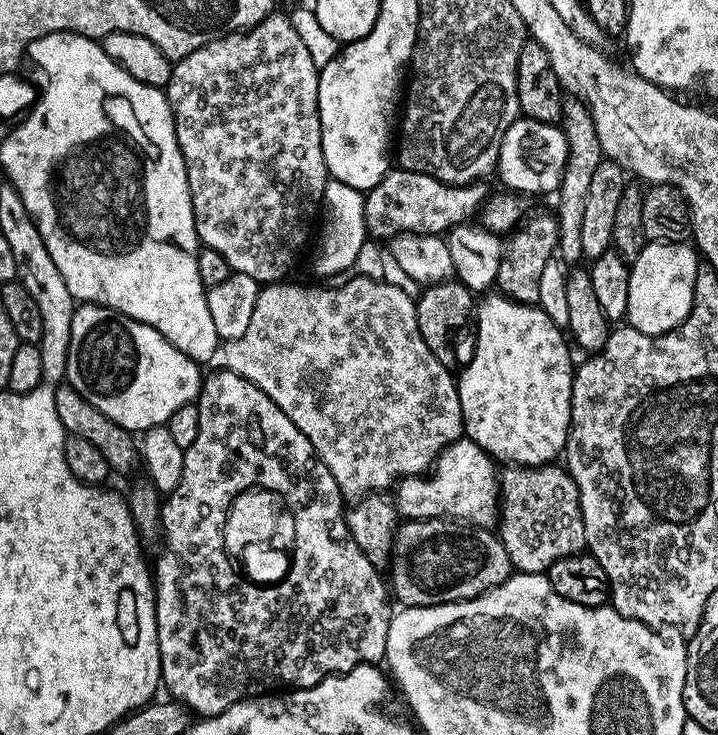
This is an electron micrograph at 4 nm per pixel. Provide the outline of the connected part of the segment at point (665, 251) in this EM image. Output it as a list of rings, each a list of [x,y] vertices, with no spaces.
[[[647,243],[638,254],[638,258],[631,261],[628,273],[628,315],[627,323],[636,328],[644,336],[661,336],[663,332],[674,330],[690,314],[694,302],[694,282],[698,267],[698,252],[695,247],[681,243]]]

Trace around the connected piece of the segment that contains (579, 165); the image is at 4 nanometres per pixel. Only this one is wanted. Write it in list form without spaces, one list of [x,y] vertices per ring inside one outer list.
[[[567,97],[563,101],[563,112],[560,127],[566,134],[568,146],[567,165],[564,167],[563,178],[557,189],[558,210],[556,217],[559,222],[559,242],[557,253],[559,259],[568,266],[577,265],[583,259],[582,250],[582,221],[586,212],[586,195],[590,190],[591,175],[604,159],[601,143],[598,142],[597,131],[594,130],[593,120],[583,100],[579,97]]]

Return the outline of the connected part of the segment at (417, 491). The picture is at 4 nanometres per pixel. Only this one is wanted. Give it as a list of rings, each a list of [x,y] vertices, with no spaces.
[[[467,438],[456,440],[441,450],[431,474],[406,476],[395,485],[397,513],[404,520],[451,518],[478,528],[491,529],[497,523],[500,503],[500,482],[495,466],[493,457],[482,451],[474,441]]]

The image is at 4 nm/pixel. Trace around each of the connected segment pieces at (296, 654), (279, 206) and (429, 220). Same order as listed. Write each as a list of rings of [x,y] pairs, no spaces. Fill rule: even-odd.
[[[219,370],[213,376],[205,375],[200,385],[200,394],[196,409],[198,410],[198,438],[194,438],[194,442],[189,448],[184,449],[184,465],[182,466],[181,480],[177,484],[177,488],[170,493],[167,493],[166,499],[160,506],[160,531],[162,533],[162,545],[164,549],[160,552],[160,557],[157,558],[156,564],[154,560],[154,591],[156,594],[156,633],[158,634],[158,663],[160,665],[160,678],[162,681],[163,691],[168,691],[167,694],[173,701],[184,705],[192,714],[200,718],[209,716],[217,716],[225,712],[230,706],[234,706],[239,700],[247,700],[254,696],[267,693],[269,690],[295,690],[298,688],[309,688],[318,682],[322,682],[327,676],[334,676],[349,672],[354,666],[359,664],[375,664],[379,665],[386,657],[386,638],[388,637],[388,627],[394,615],[394,608],[388,605],[390,601],[390,588],[384,580],[379,576],[377,565],[370,562],[370,558],[358,545],[354,542],[354,538],[348,532],[348,521],[346,519],[346,504],[340,495],[340,487],[338,482],[334,482],[334,474],[330,474],[330,470],[318,458],[318,454],[314,450],[314,446],[310,446],[310,442],[306,438],[306,434],[302,434],[302,430],[298,430],[298,426],[294,426],[294,422],[290,422],[290,418],[286,418],[286,414],[282,414],[280,407],[276,405],[258,386],[254,386],[246,378],[242,378],[238,374],[227,370]]]
[[[273,10],[268,13],[264,19],[253,25],[252,28],[241,30],[239,32],[229,32],[226,36],[219,36],[217,40],[212,40],[206,46],[202,46],[198,50],[194,50],[194,54],[186,54],[186,58],[175,61],[172,66],[172,73],[170,74],[170,82],[166,89],[168,97],[168,105],[172,111],[174,118],[174,126],[176,127],[176,137],[178,138],[178,146],[182,150],[182,158],[186,162],[186,178],[190,182],[190,198],[192,199],[192,209],[194,210],[194,222],[196,223],[196,234],[200,237],[200,243],[205,248],[213,248],[218,250],[218,254],[222,254],[222,258],[226,258],[226,262],[231,268],[232,272],[241,272],[250,278],[254,278],[256,283],[263,286],[273,282],[280,282],[285,279],[284,271],[291,266],[296,260],[296,255],[300,252],[300,247],[308,240],[308,227],[312,224],[312,215],[317,215],[318,209],[321,207],[324,198],[324,187],[328,185],[330,179],[328,174],[328,167],[324,161],[322,154],[322,130],[320,129],[320,115],[318,114],[318,82],[320,81],[320,74],[318,65],[314,62],[314,58],[307,49],[307,42],[299,36],[297,30],[292,25],[291,15],[285,14],[283,16],[279,10]]]
[[[393,167],[364,198],[364,230],[369,237],[391,238],[400,232],[444,234],[458,224],[467,224],[483,208],[490,195],[487,183],[444,184],[421,172]]]

